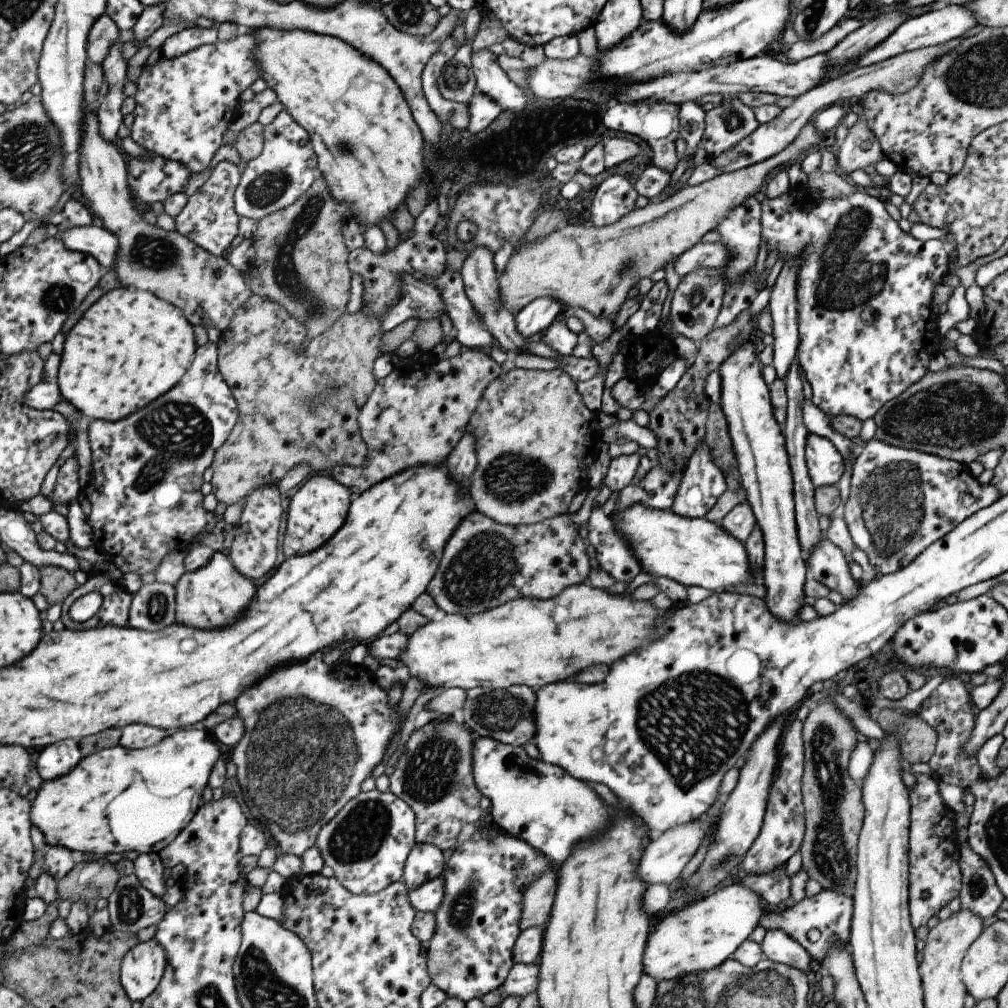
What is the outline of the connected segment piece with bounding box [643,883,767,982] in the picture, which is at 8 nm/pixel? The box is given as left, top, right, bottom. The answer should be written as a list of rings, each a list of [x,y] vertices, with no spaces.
[[[740,883],[717,890],[682,910],[666,913],[648,938],[643,973],[662,982],[720,966],[760,925],[765,908],[763,898]]]

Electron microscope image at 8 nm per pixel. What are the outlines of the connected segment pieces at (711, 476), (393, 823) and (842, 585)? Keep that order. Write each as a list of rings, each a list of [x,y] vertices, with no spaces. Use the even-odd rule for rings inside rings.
[[[702,440],[684,468],[671,510],[680,516],[705,517],[727,488],[722,468],[714,464],[710,448],[706,440]]]
[[[377,789],[360,792],[346,802],[346,806],[330,820],[330,824],[322,826],[316,838],[316,846],[322,852],[324,864],[334,870],[334,877],[352,894],[376,894],[390,886],[393,882],[402,880],[404,865],[410,851],[416,844],[416,818],[414,810],[398,796],[389,790],[380,792]]]
[[[824,539],[810,556],[805,559],[809,576],[824,584],[829,590],[836,590],[850,602],[862,590],[861,581],[853,578],[845,554],[830,540]]]

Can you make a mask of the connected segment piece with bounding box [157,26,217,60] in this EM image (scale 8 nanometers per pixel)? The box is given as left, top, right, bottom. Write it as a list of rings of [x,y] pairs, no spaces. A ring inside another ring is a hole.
[[[194,26],[176,32],[157,55],[172,60],[172,58],[178,58],[178,56],[182,56],[182,54],[186,54],[199,46],[208,46],[216,41],[217,28],[206,29]]]

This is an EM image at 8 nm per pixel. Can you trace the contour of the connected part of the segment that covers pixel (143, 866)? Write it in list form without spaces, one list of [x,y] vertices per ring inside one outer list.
[[[144,853],[138,856],[134,863],[134,874],[144,888],[148,889],[154,896],[162,898],[168,886],[164,878],[164,864],[159,853]]]

